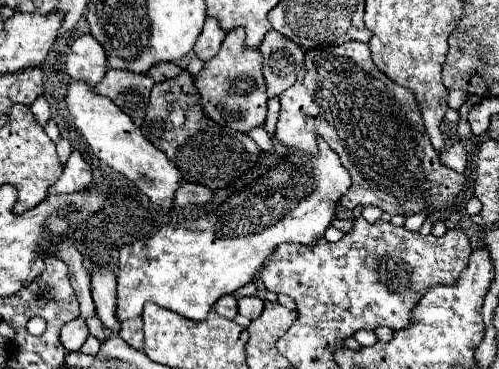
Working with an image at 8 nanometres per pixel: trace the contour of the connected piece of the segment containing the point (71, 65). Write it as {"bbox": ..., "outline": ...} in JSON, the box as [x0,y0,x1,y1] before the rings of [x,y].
{"bbox":[65,34,109,86],"outline":[[[83,34],[71,44],[65,60],[67,74],[75,80],[87,80],[89,86],[95,86],[103,80],[109,68],[107,64],[109,62],[103,46],[91,34]]]}

